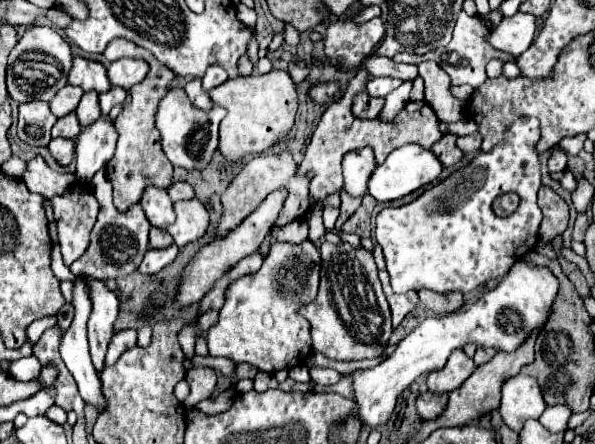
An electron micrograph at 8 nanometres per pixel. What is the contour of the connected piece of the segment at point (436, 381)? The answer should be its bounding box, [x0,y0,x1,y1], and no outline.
[428,351,474,393]

